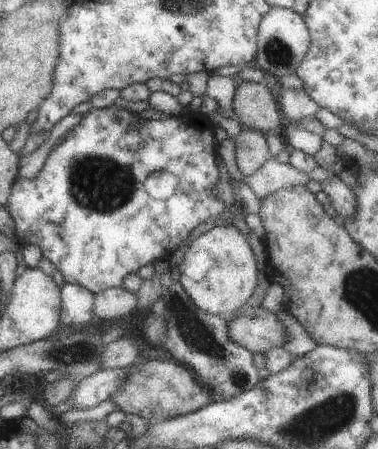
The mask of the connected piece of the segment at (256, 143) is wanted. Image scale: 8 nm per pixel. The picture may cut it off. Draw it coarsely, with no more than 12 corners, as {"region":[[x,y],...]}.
{"region":[[243,127],[233,140],[244,178],[271,158],[263,132]]}

